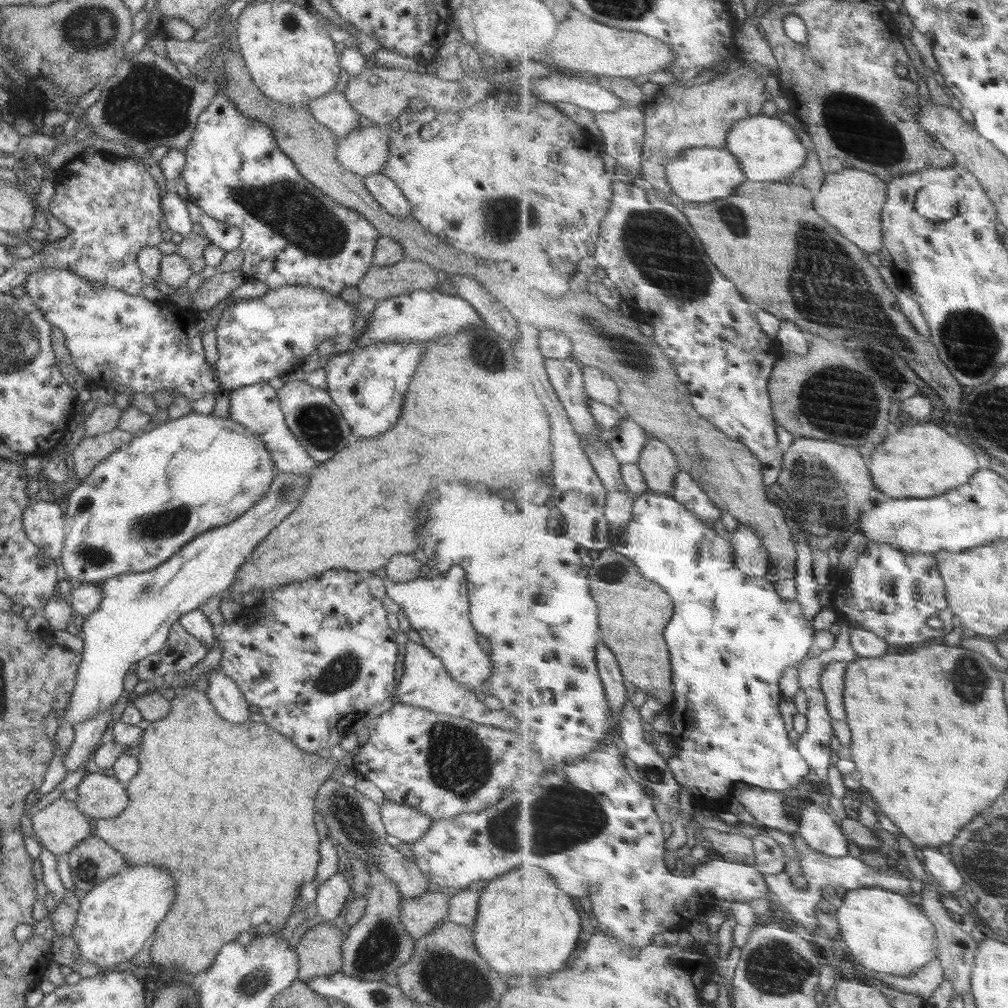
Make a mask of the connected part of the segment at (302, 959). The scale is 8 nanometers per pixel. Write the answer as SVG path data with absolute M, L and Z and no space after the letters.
M331 922L306 930L294 947L298 956L298 979L308 982L316 976L332 976L342 970L343 934Z

